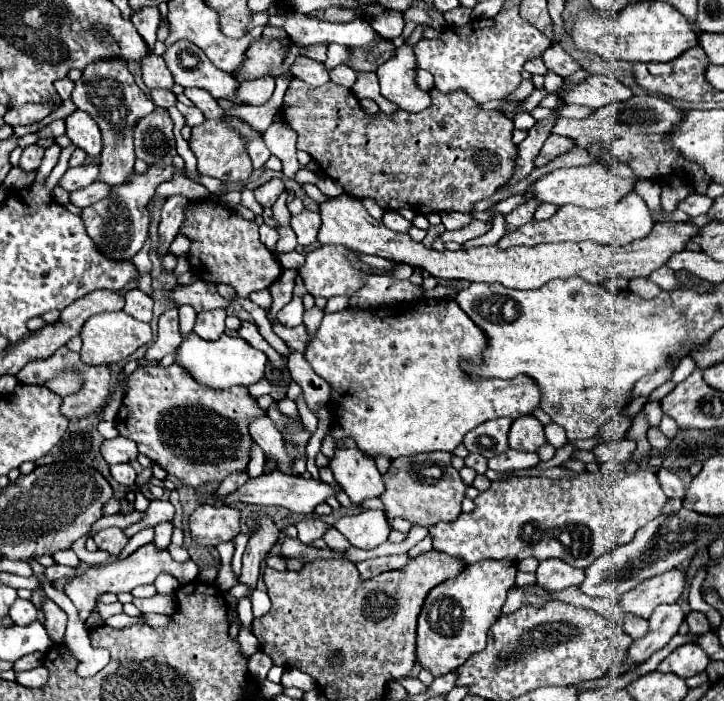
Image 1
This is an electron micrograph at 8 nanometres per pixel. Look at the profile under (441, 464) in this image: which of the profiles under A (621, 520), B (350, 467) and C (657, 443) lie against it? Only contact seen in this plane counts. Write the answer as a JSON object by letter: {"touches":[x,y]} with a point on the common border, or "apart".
{"A":{"touches":[445,521]},"B":{"touches":[384,486]},"C":"apart"}

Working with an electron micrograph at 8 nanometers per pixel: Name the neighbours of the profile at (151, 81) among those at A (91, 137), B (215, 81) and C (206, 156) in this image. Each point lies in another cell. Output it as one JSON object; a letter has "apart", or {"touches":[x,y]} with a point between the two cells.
{"A":"apart","B":{"touches":[168,69]},"C":"apart"}

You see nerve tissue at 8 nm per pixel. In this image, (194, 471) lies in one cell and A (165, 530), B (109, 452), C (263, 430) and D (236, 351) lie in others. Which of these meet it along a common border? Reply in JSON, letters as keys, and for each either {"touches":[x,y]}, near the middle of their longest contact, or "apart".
{"A":"apart","B":{"touches":[131,440]},"C":{"touches":[248,424]},"D":{"touches":[207,385]}}

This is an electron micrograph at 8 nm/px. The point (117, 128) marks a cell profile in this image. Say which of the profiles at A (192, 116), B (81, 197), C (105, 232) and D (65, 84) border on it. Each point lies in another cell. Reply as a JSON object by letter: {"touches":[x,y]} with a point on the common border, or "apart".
{"A":"apart","B":{"touches":[104,182]},"C":{"touches":[130,176]},"D":{"touches":[72,90]}}

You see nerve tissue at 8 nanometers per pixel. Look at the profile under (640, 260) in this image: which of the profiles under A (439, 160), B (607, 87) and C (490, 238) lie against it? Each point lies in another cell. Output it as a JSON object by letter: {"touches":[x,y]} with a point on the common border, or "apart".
{"A":{"touches":[352,195]},"B":"apart","C":{"touches":[479,246]}}

